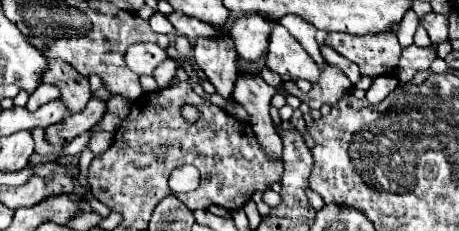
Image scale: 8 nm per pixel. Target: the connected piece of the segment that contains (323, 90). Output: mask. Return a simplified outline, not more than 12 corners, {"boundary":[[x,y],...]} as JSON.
{"boundary":[[328,65],[308,93],[286,85],[290,95],[320,109],[334,105],[352,87],[340,69]]}

